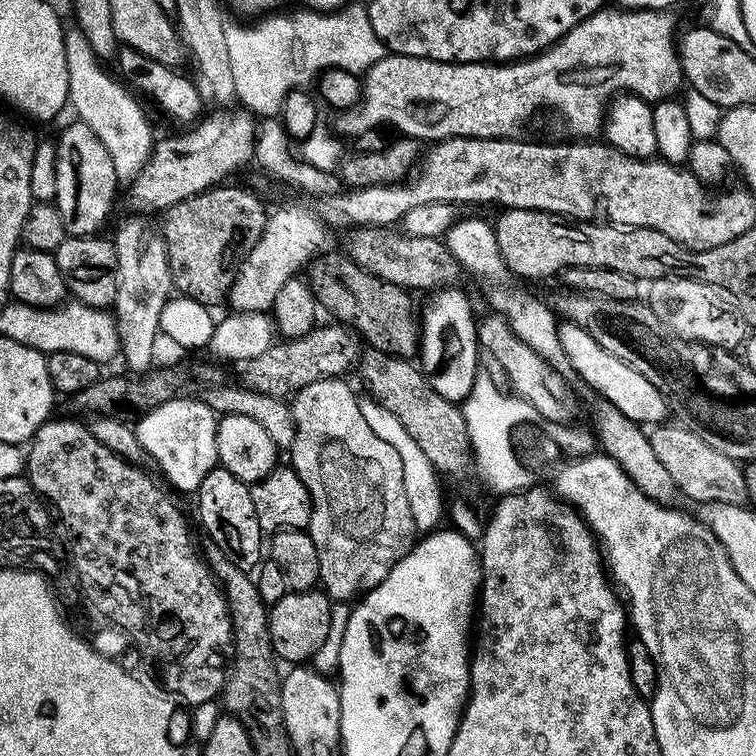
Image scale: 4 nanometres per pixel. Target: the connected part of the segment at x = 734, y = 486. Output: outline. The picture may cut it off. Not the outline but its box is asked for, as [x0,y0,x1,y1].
[647,423,748,505]

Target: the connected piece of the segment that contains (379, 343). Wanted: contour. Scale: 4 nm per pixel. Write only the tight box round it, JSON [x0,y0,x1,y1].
[310,255,421,357]

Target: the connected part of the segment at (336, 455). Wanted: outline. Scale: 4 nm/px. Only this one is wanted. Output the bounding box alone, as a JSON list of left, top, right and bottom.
[290,378,418,602]

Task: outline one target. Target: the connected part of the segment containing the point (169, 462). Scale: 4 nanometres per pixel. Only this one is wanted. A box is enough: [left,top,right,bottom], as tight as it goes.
[135,398,218,493]

